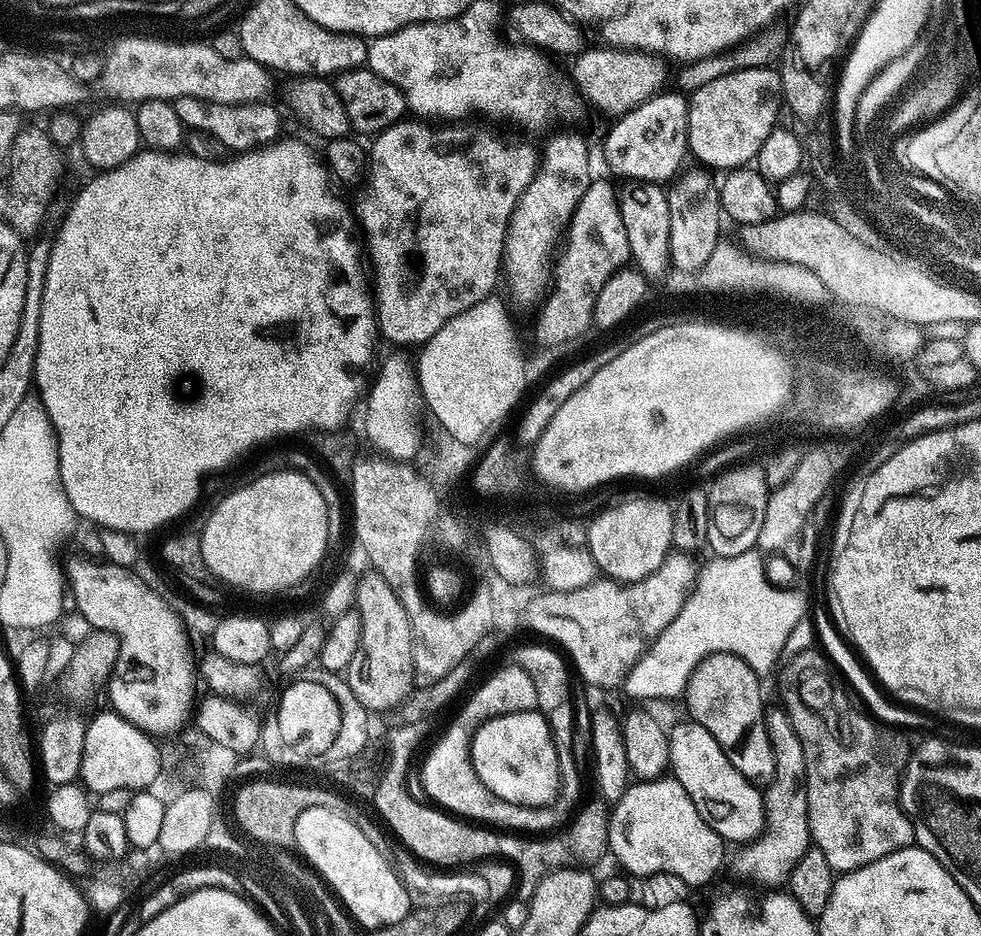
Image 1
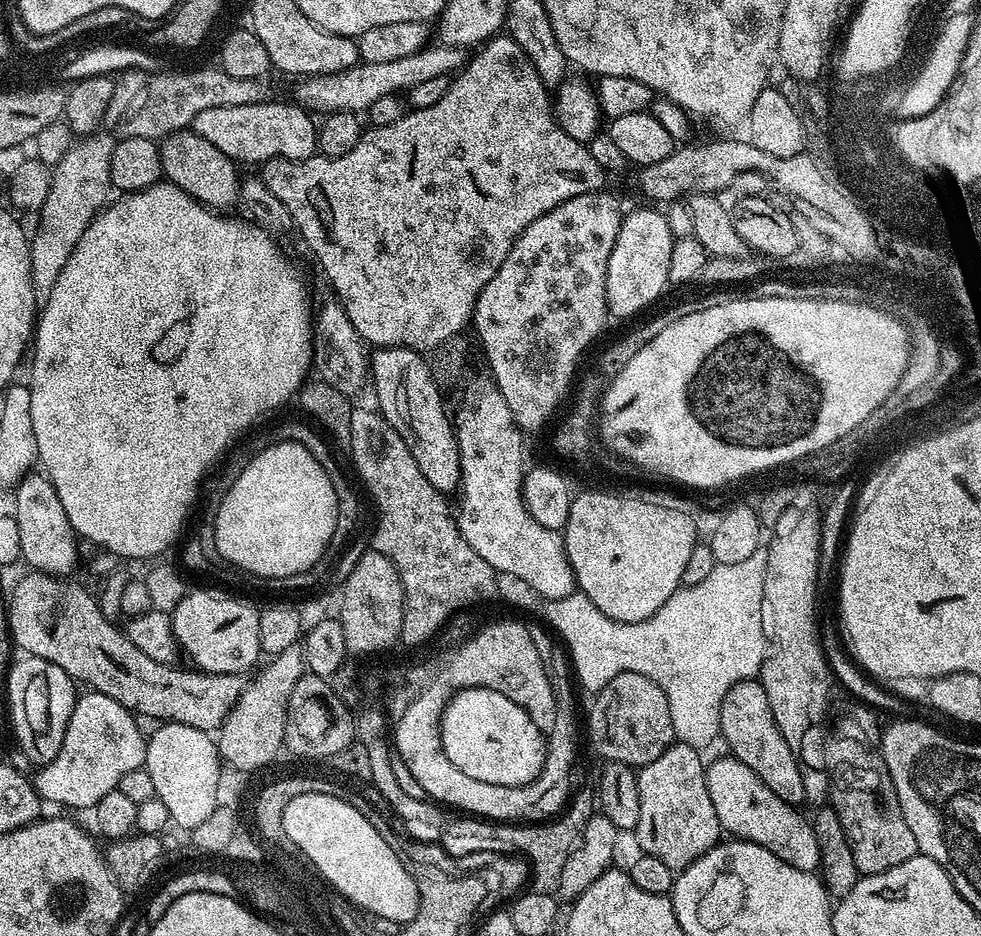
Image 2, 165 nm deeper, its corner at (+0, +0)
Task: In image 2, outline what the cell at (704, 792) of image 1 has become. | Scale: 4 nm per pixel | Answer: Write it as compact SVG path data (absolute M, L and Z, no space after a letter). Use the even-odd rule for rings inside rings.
M724 754L721 760L707 765L704 777L706 790L710 790L710 802L714 802L714 814L718 814L721 829L729 837L762 846L782 858L782 862L803 872L815 873L819 869L818 838L811 819L804 817L799 807L782 802L750 766L731 754Z

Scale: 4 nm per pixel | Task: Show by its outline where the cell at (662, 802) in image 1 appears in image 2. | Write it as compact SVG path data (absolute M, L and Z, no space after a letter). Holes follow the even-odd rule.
M673 742L662 758L645 764L636 777L640 813L634 837L641 850L665 868L689 868L698 857L716 847L722 836L714 802L710 802L710 790L706 790L706 764L700 761L700 756L701 753L689 744Z

